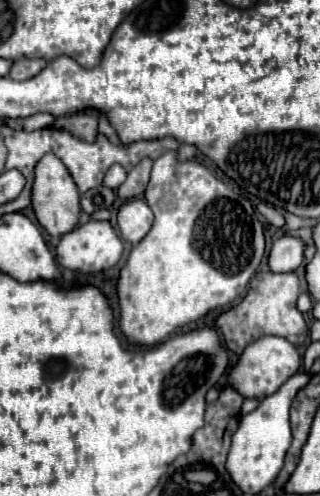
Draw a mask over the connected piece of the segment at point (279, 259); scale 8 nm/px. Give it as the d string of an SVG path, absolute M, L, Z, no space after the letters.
M280 237L272 243L270 255L268 255L268 267L272 273L288 273L294 271L302 263L302 251L304 241L298 237Z

